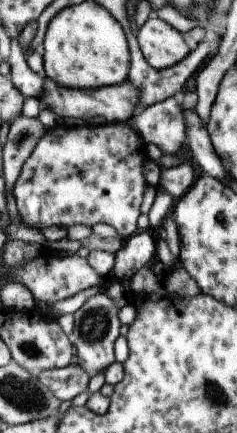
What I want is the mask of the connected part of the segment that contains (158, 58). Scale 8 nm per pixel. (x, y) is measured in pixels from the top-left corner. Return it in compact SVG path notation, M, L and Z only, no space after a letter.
M161 17L149 18L137 32L143 55L155 69L173 67L191 53L182 32Z

